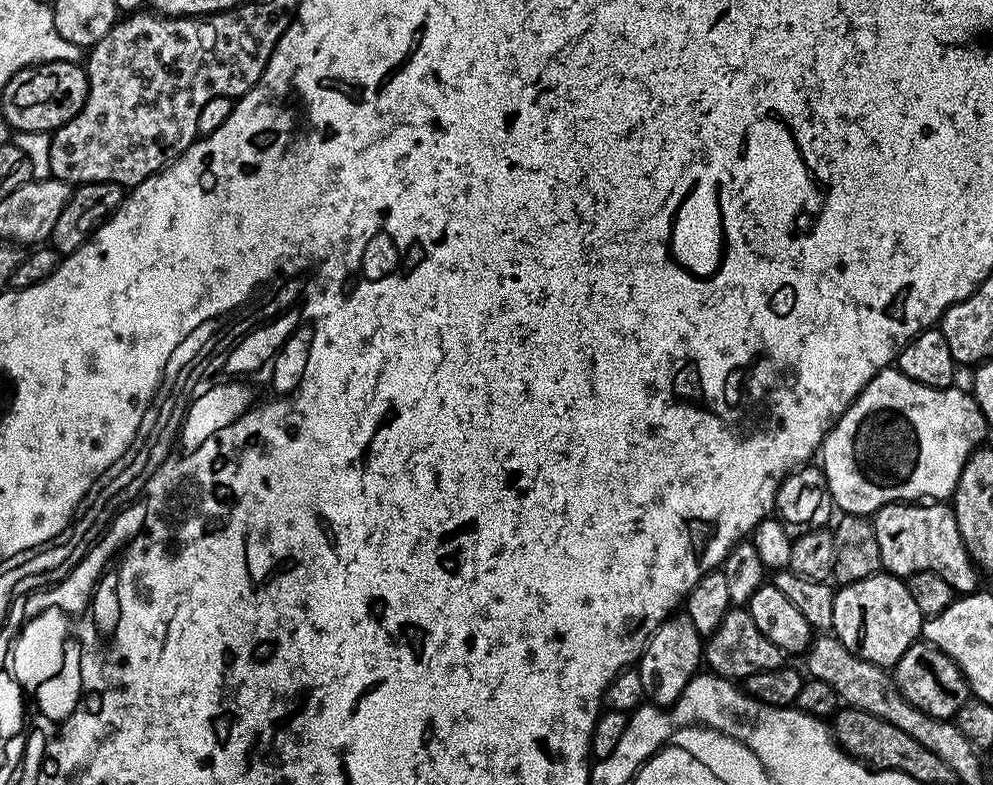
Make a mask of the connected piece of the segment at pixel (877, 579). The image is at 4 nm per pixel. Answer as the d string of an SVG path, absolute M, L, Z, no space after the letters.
M883 570L875 572L870 578L862 578L853 584L836 588L832 632L840 639L842 646L846 646L846 650L850 650L866 662L874 662L879 668L891 669L898 662L898 658L906 654L908 647L921 639L925 619L918 610L914 598L910 598L907 583L901 577L889 576Z

